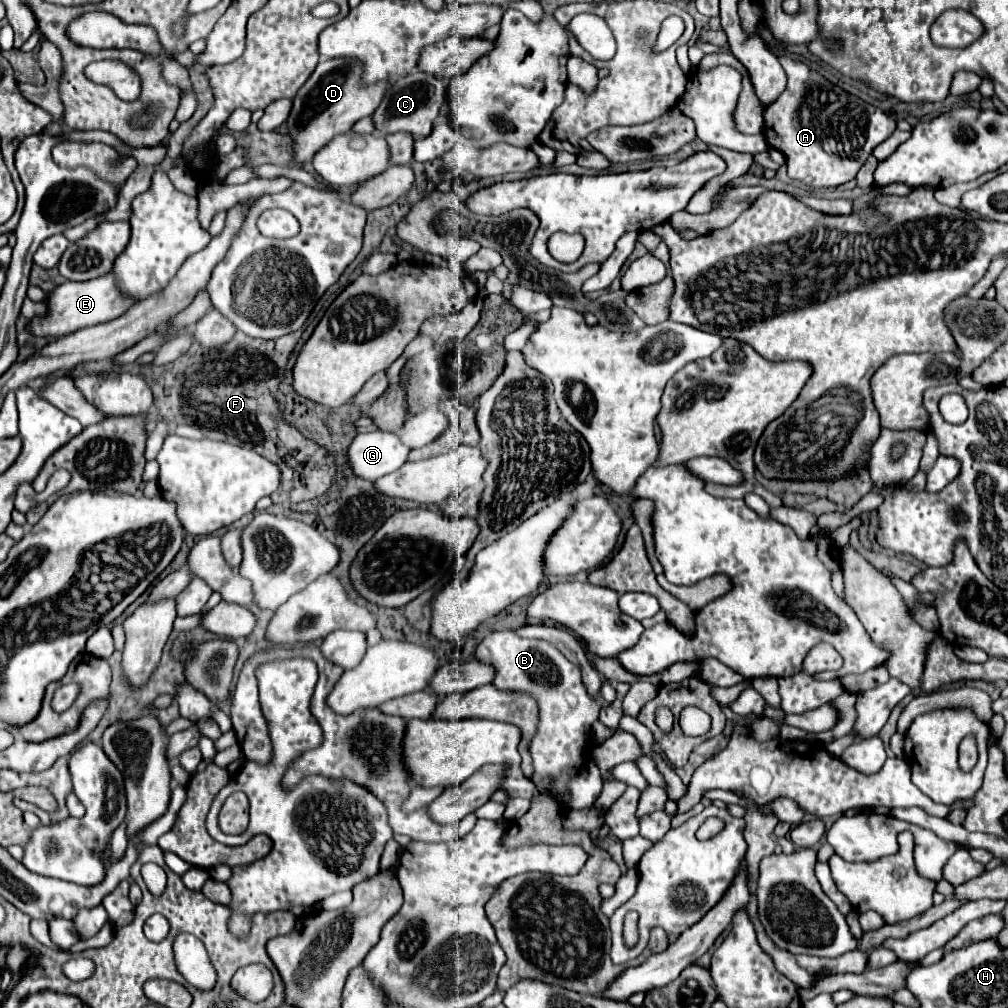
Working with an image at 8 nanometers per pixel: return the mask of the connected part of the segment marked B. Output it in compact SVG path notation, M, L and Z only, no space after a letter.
M494 632L486 636L476 654L478 662L490 664L496 670L492 684L498 690L506 692L522 692L530 694L538 704L538 730L530 740L530 756L532 756L532 782L550 780L548 796L566 806L568 798L568 782L572 774L566 770L578 772L586 764L586 750L590 746L590 728L598 720L598 704L586 694L582 686L580 670L568 662L552 644L544 640L524 640L514 632Z

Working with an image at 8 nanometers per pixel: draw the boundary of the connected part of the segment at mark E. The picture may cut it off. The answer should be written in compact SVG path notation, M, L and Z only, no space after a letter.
M106 274L102 278L86 280L86 282L64 282L56 286L48 298L46 306L48 312L44 316L34 316L28 324L26 330L32 336L42 336L42 338L60 338L68 336L76 330L82 330L86 326L96 326L102 322L110 322L118 318L118 314L124 314L134 302L122 294L118 294L114 286L114 274Z

